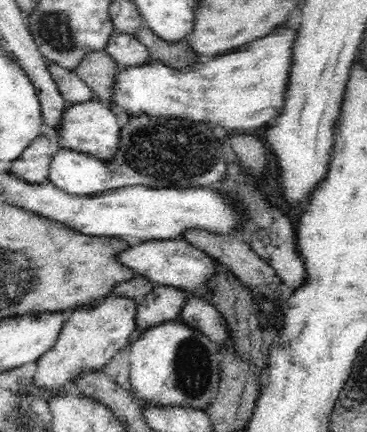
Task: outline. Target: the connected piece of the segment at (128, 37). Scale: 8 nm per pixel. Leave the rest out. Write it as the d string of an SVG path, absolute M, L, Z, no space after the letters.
M121 30L112 31L104 51L115 60L117 67L140 64L151 58L149 50L135 34L122 33Z

